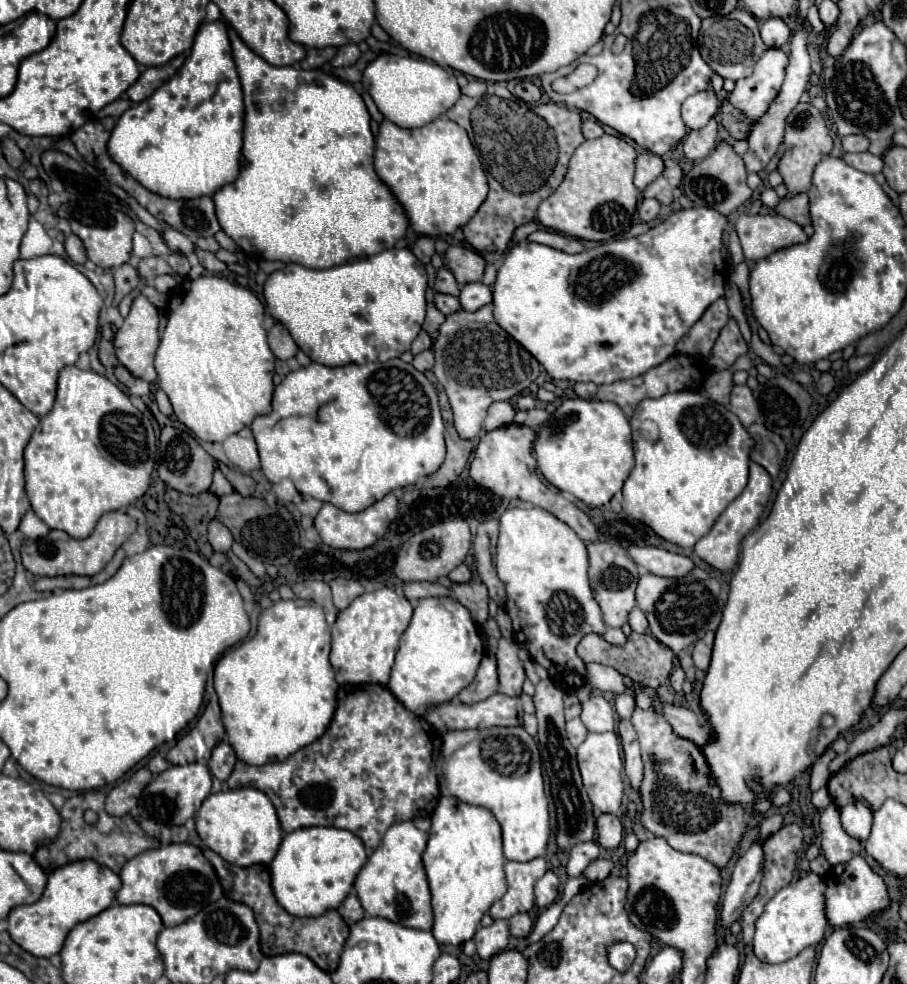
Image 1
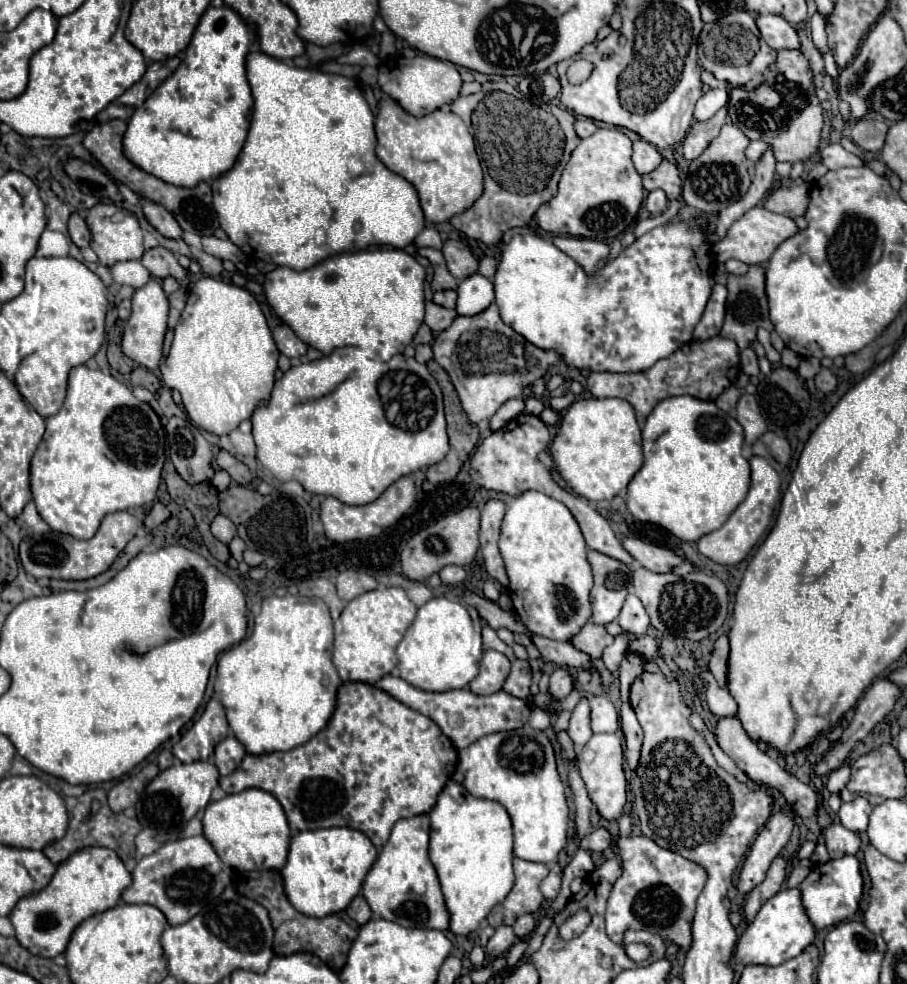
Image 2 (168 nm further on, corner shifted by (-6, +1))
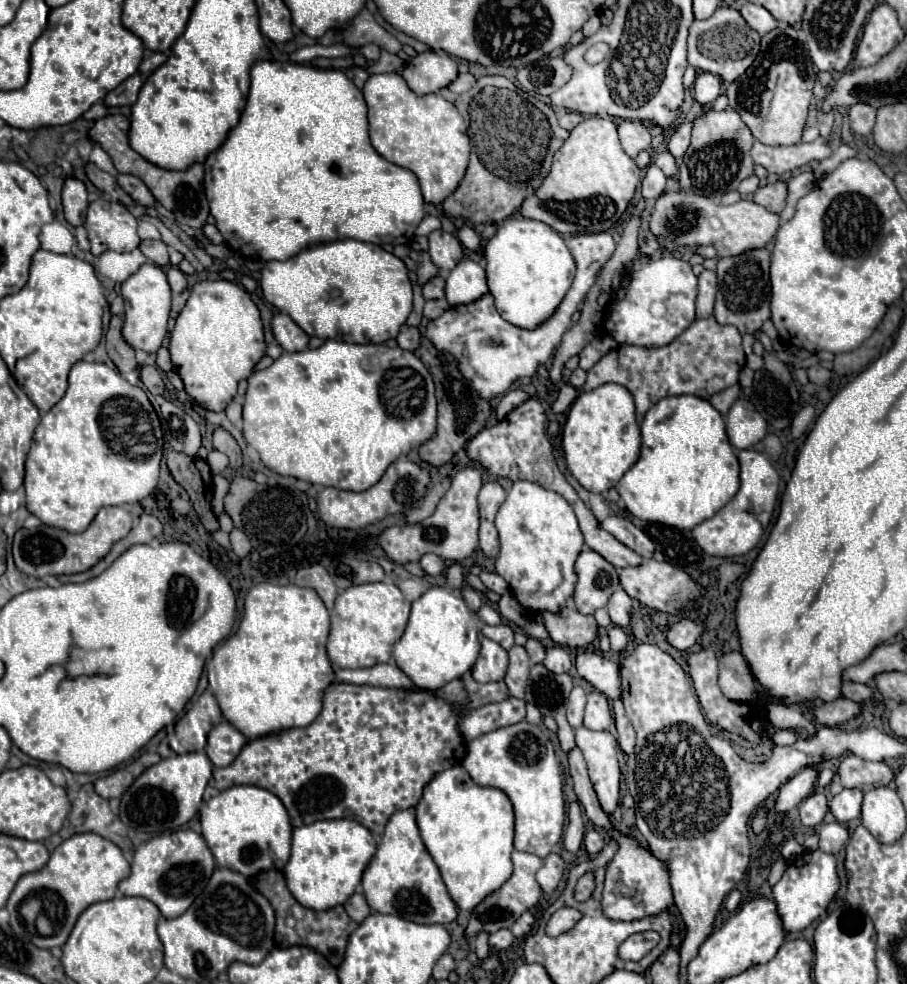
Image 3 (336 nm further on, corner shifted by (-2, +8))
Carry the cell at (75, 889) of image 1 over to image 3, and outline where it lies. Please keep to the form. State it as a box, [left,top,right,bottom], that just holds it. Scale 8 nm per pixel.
[6,833,130,949]

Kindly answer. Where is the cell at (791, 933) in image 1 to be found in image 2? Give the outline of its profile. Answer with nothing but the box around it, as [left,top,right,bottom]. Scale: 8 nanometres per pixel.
[732,888,814,966]

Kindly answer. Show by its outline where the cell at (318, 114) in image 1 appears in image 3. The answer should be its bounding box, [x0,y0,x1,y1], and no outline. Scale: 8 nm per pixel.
[204,59,424,261]

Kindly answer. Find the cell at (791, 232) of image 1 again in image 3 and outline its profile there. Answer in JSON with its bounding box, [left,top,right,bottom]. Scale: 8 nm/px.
[650,191,780,257]

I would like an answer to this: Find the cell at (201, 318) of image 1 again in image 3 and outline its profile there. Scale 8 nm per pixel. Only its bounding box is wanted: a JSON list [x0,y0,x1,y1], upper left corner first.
[168,279,266,411]

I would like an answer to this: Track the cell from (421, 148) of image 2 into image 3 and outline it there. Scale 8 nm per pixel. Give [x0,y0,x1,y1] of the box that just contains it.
[362,73,470,203]

